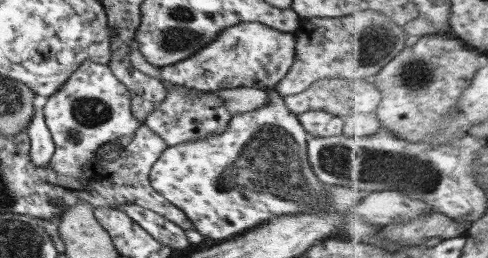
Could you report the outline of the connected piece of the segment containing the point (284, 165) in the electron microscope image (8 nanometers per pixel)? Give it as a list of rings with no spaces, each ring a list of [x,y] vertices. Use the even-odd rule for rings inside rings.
[[[275,87],[268,88],[267,92],[268,104],[245,114],[233,114],[223,134],[168,146],[151,167],[149,178],[153,190],[183,211],[203,237],[223,242],[279,216],[305,214],[311,208],[333,212],[326,185],[317,178],[308,161],[306,142],[310,135],[301,126],[298,115],[286,107],[284,97]]]

